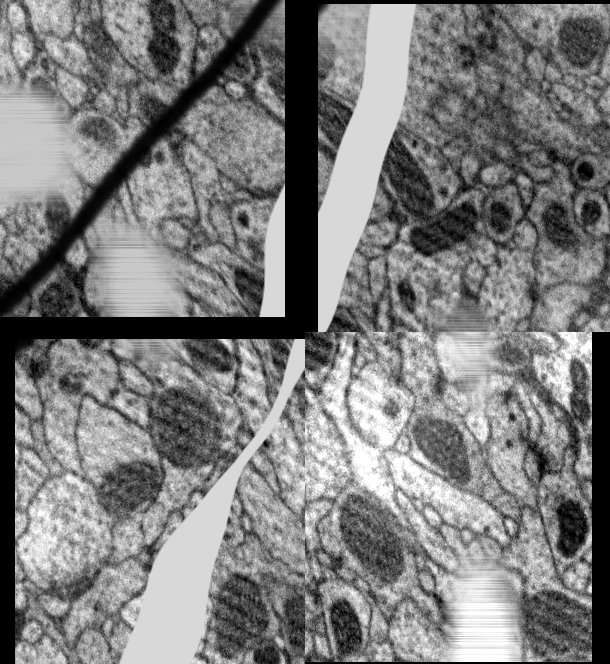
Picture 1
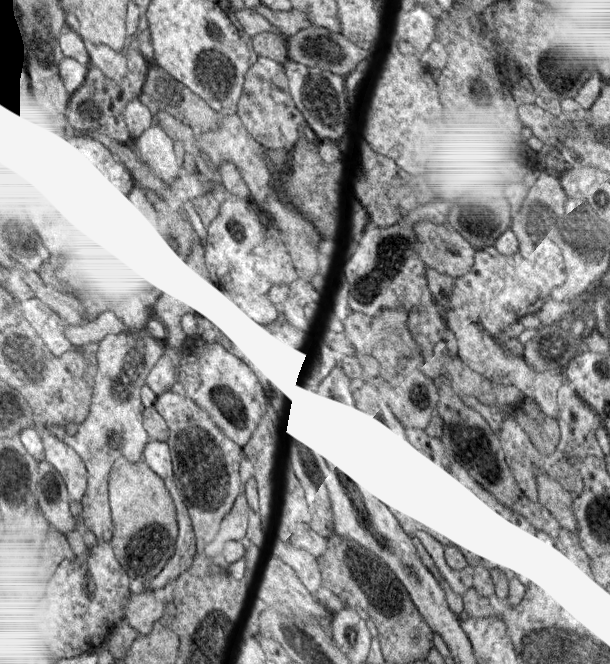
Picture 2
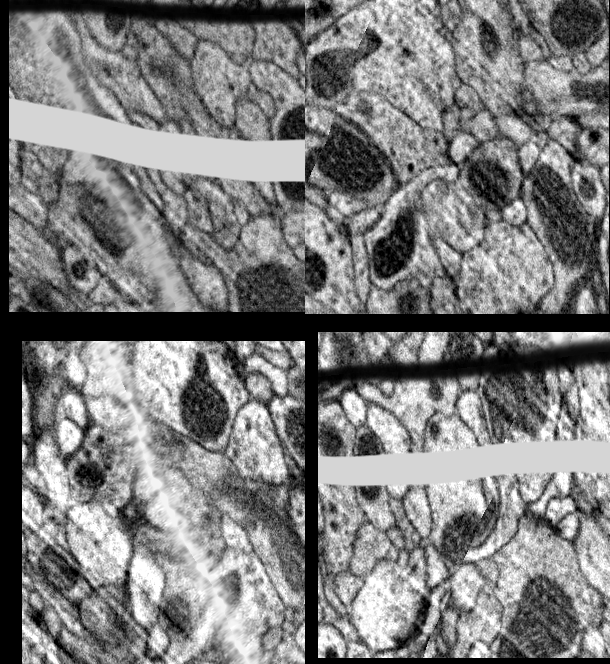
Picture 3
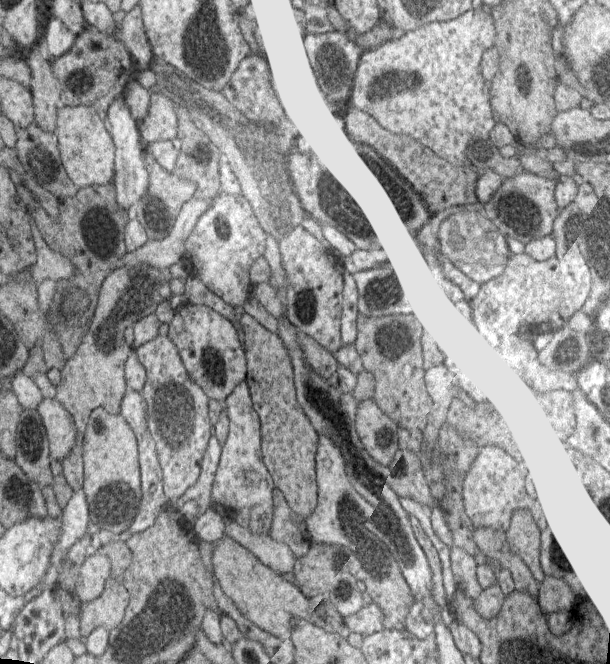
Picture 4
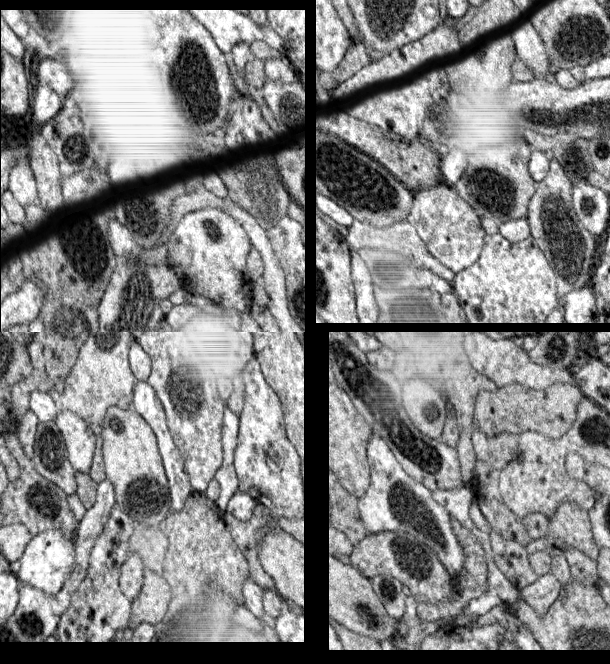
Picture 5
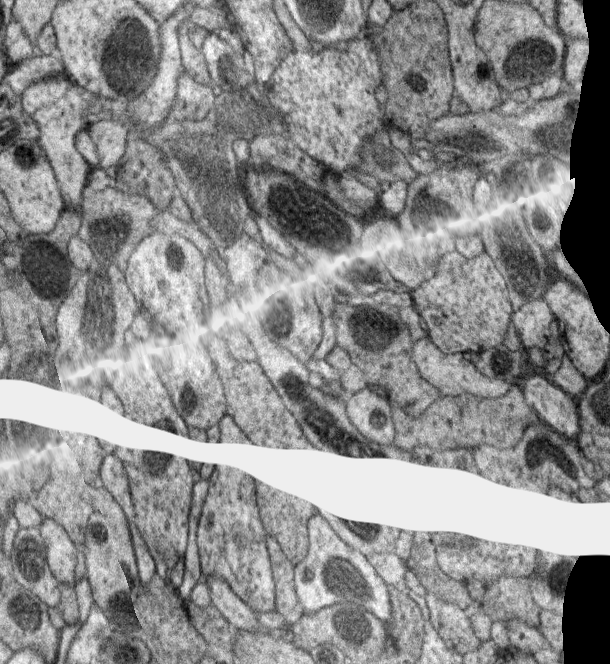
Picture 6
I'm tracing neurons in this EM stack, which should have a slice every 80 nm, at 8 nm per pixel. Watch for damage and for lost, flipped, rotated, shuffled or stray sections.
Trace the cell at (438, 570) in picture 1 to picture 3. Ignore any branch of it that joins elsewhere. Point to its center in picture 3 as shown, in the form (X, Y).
(208, 283)

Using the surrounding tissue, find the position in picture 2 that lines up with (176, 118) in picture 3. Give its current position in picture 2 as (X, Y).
(485, 495)

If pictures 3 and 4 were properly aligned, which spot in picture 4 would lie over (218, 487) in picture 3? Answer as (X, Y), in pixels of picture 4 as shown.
(215, 127)

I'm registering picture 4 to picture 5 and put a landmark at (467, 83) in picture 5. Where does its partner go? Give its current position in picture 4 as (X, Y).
(504, 108)

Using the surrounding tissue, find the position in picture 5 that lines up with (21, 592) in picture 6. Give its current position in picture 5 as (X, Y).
(40, 484)

